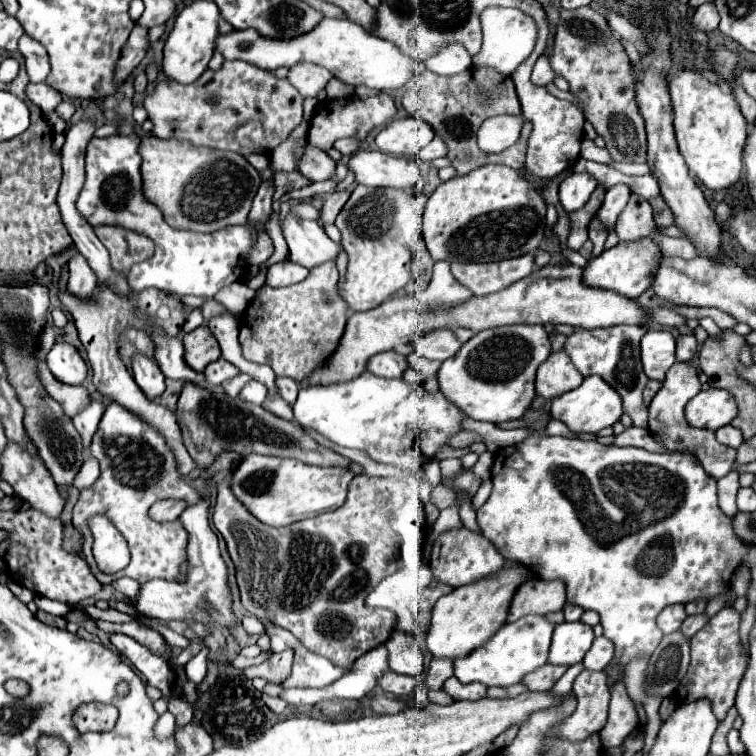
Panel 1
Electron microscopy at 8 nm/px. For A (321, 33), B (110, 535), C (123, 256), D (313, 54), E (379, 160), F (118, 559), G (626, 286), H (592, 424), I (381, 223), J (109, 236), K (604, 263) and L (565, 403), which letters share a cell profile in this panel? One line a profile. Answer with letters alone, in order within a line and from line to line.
A D
B F
C J
E
G K
H L
I

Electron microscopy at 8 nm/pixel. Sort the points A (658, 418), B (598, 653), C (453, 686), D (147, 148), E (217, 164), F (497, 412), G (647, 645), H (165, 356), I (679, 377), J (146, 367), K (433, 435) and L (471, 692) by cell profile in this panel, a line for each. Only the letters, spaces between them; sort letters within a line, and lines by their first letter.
A I
B
C L
D E
F
G
H
J
K

